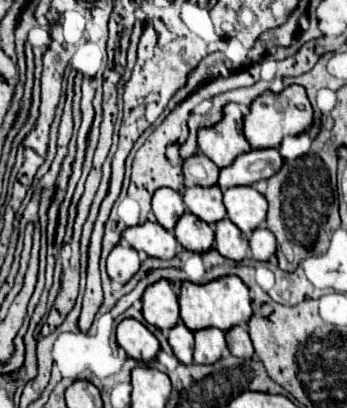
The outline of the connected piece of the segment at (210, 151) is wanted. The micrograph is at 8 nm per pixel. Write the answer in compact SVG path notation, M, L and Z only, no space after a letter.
M229 103L219 125L199 131L199 151L219 169L229 167L241 153L251 151L251 145L243 137L245 111L243 105Z

